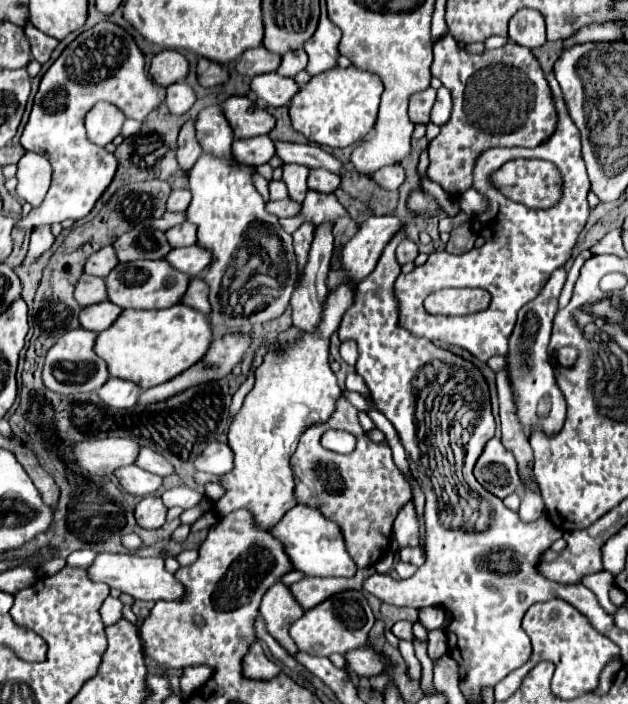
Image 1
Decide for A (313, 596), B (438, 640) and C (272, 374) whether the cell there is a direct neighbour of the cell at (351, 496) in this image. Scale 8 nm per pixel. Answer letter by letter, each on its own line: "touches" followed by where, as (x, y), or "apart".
A: touches (366, 566)
B: apart
C: touches (297, 446)

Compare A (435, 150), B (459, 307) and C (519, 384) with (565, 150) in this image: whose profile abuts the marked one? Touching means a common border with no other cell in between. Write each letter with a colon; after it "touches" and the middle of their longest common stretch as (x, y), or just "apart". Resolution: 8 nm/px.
A: touches (519, 146)
B: touches (456, 287)
C: touches (524, 305)

